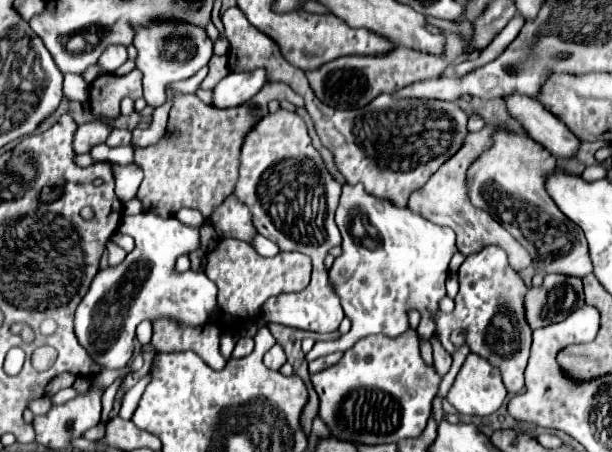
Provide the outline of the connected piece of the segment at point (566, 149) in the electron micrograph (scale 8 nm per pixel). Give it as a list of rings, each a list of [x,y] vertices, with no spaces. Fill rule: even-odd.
[[[511,93],[505,97],[505,107],[509,117],[519,121],[527,135],[541,143],[549,153],[557,157],[571,157],[577,151],[579,139],[573,137],[573,133],[569,133],[569,129],[565,129],[565,125],[561,125],[561,121],[557,121],[557,117],[553,117],[535,99]]]

